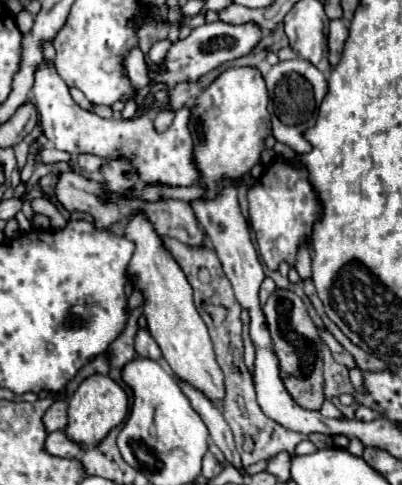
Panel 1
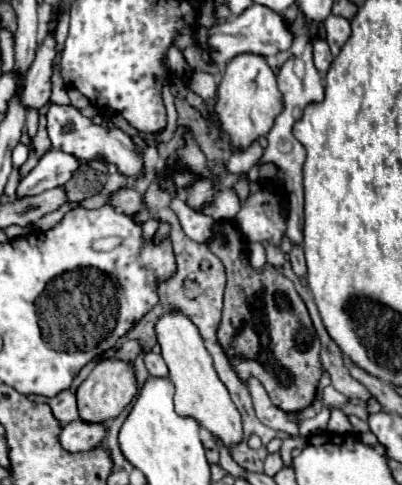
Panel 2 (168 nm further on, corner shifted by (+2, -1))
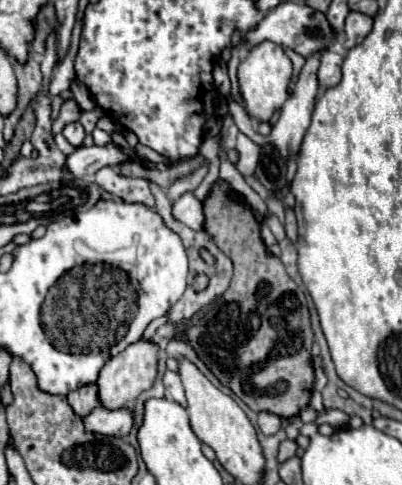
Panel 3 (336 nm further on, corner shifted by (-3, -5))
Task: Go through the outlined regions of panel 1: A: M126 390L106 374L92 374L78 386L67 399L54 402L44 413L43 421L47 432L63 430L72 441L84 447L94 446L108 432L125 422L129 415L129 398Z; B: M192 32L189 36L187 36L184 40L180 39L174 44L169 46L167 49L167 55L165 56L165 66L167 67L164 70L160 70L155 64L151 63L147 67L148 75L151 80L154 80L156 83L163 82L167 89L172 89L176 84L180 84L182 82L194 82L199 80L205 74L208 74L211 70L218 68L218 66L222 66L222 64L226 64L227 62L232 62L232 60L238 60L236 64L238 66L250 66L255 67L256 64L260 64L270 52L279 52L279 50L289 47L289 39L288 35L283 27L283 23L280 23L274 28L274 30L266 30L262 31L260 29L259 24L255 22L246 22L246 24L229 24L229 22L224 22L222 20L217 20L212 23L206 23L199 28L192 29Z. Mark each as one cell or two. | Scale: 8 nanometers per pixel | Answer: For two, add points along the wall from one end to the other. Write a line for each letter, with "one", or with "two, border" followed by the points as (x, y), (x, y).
A: two, border (67, 399), (67, 424), (63, 430)
B: two, border (263, 31), (261, 38), (251, 51), (239, 58)

